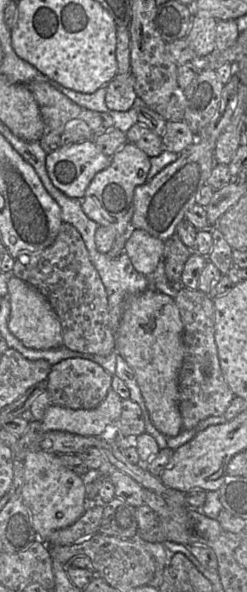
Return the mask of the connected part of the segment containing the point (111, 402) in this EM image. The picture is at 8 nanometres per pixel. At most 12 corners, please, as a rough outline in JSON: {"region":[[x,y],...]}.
{"region":[[112,390],[94,409],[51,404],[44,432],[105,437],[116,432],[122,399]]}

